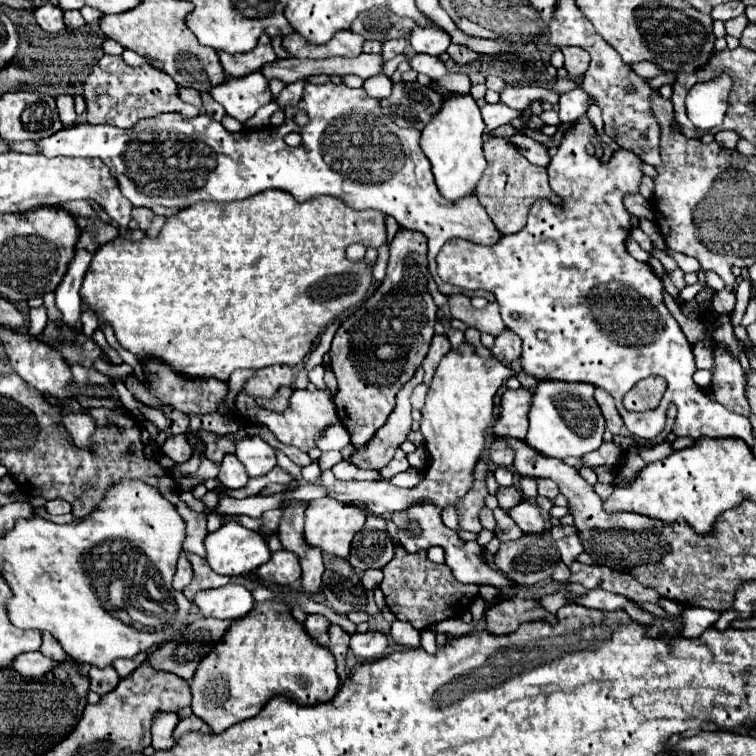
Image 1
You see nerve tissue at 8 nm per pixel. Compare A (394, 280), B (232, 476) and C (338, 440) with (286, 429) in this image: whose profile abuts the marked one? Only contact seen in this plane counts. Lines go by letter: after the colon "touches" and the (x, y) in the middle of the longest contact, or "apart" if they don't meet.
A: touches (335, 408)
B: apart
C: touches (322, 431)

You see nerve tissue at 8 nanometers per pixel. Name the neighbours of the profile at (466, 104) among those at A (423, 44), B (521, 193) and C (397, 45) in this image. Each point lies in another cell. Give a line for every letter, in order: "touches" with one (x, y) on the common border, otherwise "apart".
A: apart
B: touches (484, 169)
C: apart

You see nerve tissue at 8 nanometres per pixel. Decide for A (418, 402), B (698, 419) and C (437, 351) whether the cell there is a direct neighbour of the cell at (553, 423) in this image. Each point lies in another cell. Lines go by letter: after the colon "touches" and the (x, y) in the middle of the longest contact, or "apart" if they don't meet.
A: apart
B: touches (568, 382)
C: apart

